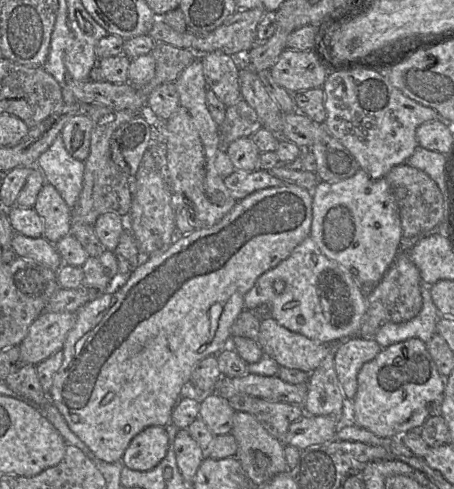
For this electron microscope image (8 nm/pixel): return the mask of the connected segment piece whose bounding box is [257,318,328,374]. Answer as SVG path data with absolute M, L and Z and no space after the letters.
M272 318L261 321L257 342L263 356L273 359L280 367L309 374L320 366L328 353L328 344L292 332Z

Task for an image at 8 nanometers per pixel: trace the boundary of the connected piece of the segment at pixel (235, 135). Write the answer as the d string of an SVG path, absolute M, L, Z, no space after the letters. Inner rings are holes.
M240 99L227 108L225 120L219 126L222 147L239 138L251 137L261 128L256 111L244 99Z

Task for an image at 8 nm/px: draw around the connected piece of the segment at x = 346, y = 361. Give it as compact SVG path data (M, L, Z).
M352 336L337 347L335 370L345 398L354 400L358 389L358 373L362 366L373 360L383 348L374 338Z

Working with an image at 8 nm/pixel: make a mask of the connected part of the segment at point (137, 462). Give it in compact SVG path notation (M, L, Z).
M165 426L147 427L131 440L121 461L131 470L149 471L166 456L168 442Z

